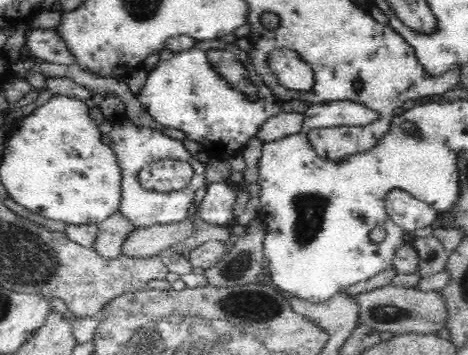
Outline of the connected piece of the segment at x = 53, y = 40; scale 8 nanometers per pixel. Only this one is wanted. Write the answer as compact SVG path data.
M55 29L28 30L25 46L30 55L42 63L76 65L74 54Z

